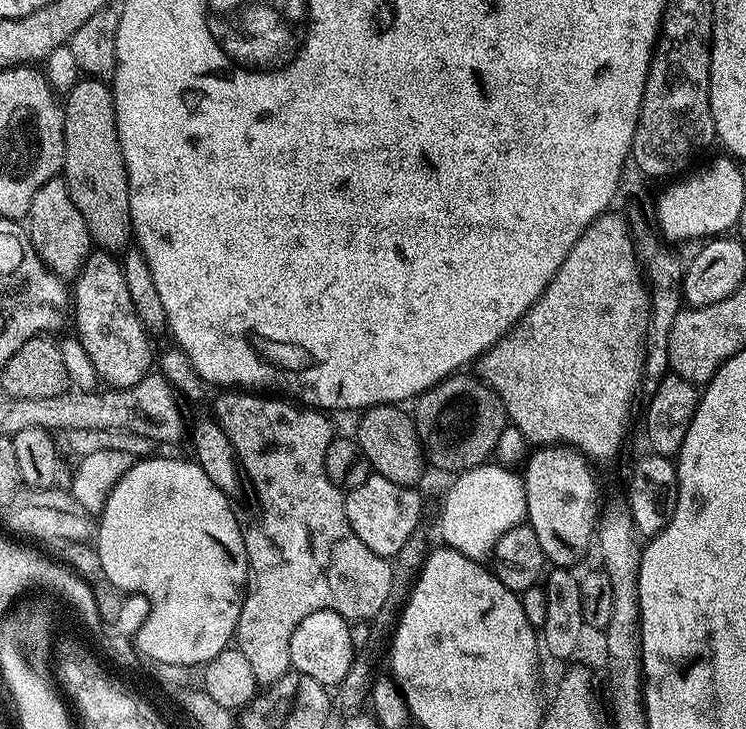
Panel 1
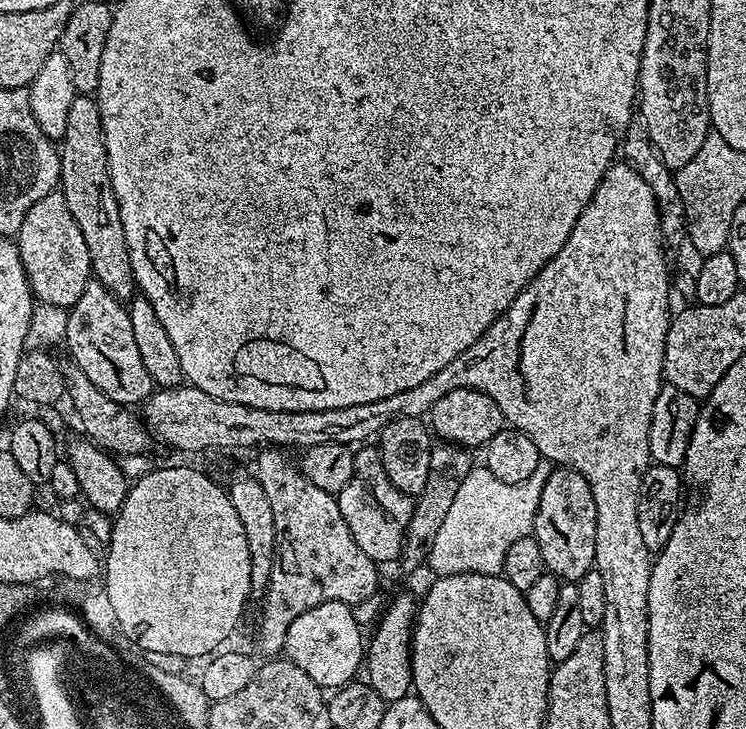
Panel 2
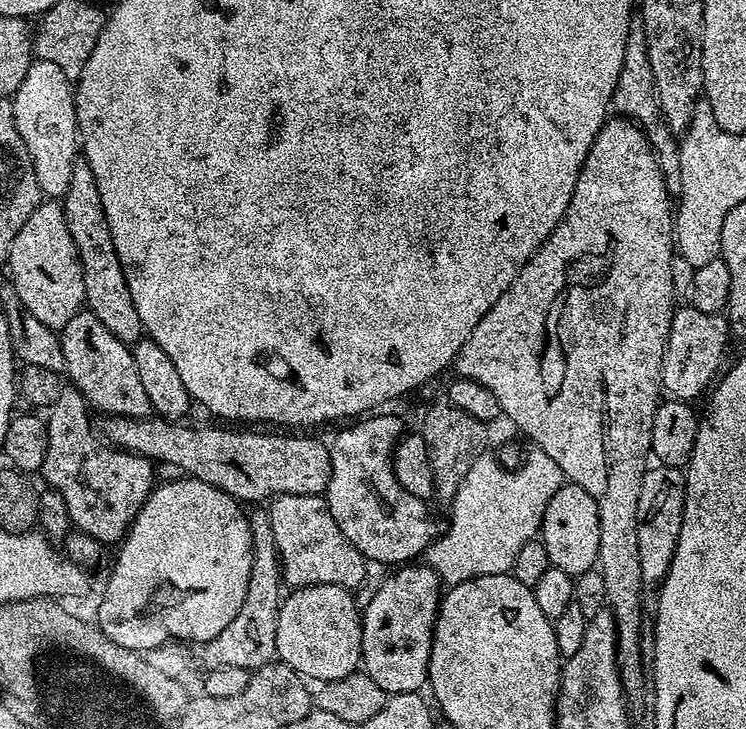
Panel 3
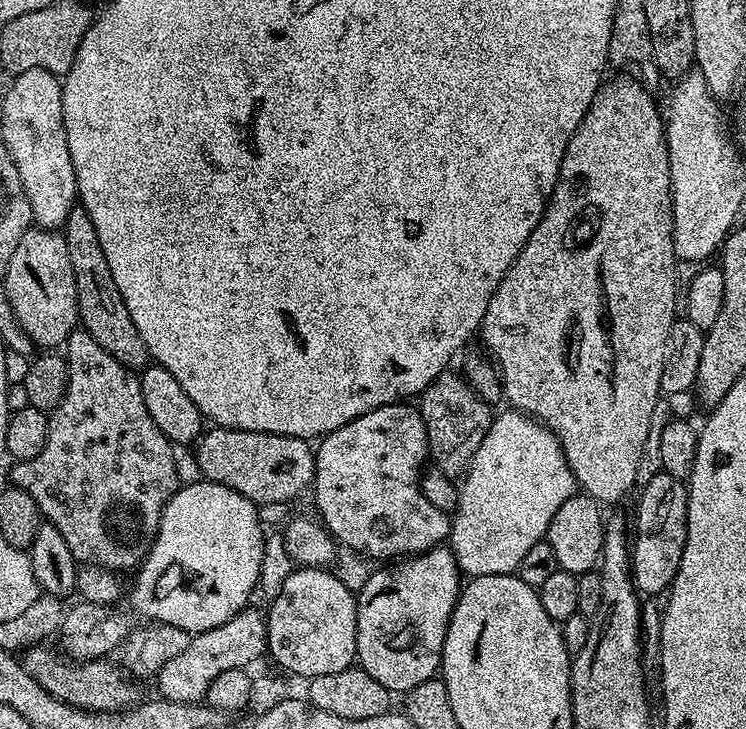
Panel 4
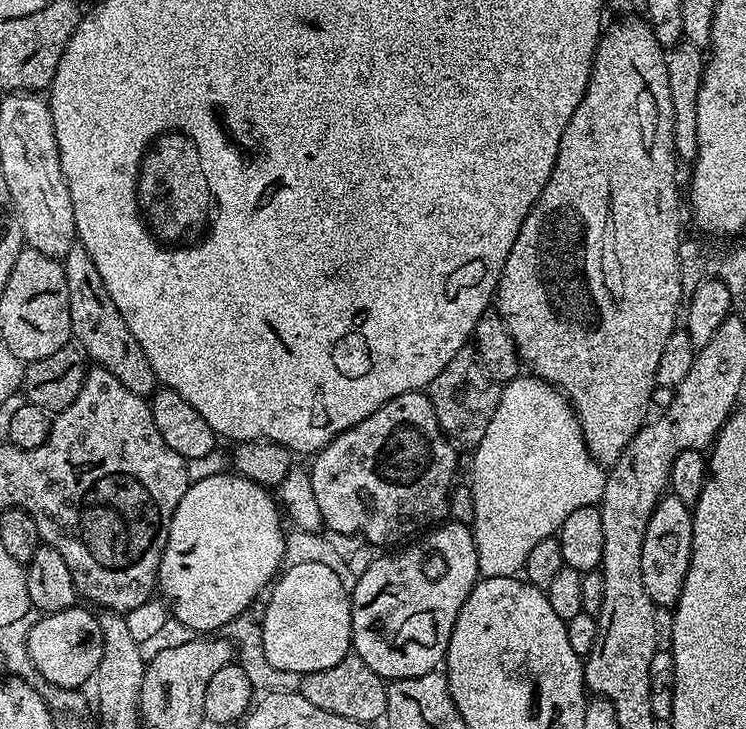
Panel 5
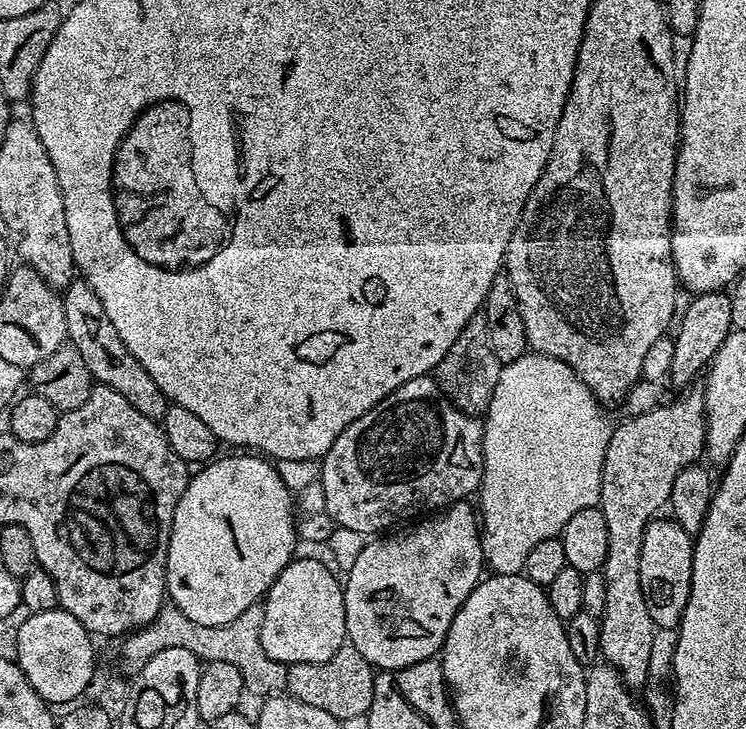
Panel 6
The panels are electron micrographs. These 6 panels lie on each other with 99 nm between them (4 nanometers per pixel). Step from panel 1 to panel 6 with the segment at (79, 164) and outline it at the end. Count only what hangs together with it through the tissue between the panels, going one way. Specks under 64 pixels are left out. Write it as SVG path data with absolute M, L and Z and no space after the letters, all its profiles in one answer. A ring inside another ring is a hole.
M76 278L63 289L62 295L68 340L76 347L78 354L82 354L82 359L86 361L86 370L90 370L93 381L118 390L118 394L122 394L122 398L126 398L126 402L130 402L134 410L146 414L146 418L163 421L170 401L166 394L162 394L162 390L158 390L158 382L154 382L154 378L146 374L142 362L138 362L138 358L134 358L134 354L126 350L126 342L118 338L118 330L114 330L114 322L110 322L102 302L98 302L98 294L90 290L83 278Z

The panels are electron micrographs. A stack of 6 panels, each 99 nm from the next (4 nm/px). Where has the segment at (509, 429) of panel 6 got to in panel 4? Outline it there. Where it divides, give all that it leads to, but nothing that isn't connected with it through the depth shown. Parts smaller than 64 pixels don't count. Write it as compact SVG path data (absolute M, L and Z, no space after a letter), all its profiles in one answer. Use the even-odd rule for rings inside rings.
M507 411L493 419L486 438L482 438L482 446L478 446L459 485L460 507L452 516L450 547L461 573L468 578L515 573L522 558L534 547L534 542L547 537L550 522L554 514L558 514L558 506L578 492L576 479L556 435L527 412Z

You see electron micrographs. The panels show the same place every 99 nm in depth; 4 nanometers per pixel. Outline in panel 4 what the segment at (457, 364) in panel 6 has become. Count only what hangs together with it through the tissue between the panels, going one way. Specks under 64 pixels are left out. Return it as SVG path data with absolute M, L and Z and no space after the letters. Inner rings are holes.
M445 370L420 393L418 411L426 426L428 454L435 468L442 470L442 474L453 478L467 472L468 463L474 458L478 446L482 446L482 438L486 438L492 425L493 405L487 404L468 385L463 375L456 373L455 376L452 370Z

